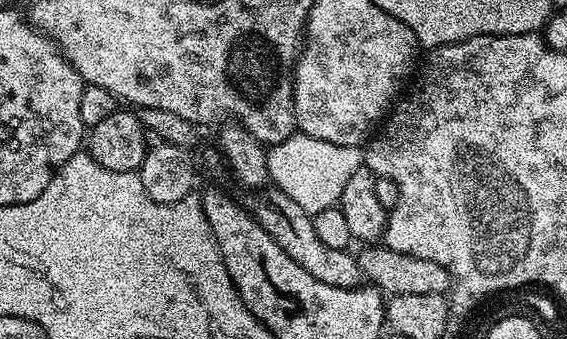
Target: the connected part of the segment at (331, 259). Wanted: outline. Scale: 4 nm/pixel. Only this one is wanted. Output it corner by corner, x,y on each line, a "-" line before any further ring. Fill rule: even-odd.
273,185
253,190
249,195
252,196
246,200
248,212
256,218
258,225
262,225
262,229
266,229
266,233
270,233
278,249
282,249
290,261
298,261
298,265
302,265
310,277
323,281
325,285
361,286
362,276
356,255
351,250
330,249
330,245
322,245
322,241
318,241
318,233
314,233
312,215
305,212
301,205

